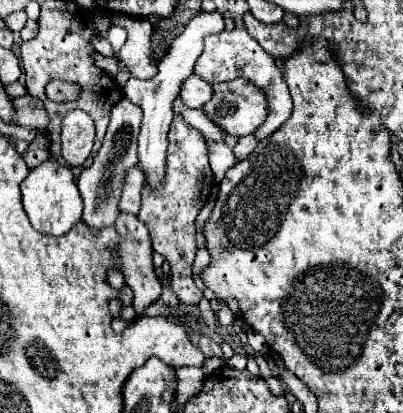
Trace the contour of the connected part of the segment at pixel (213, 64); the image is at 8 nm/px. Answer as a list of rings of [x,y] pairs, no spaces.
[[[243,16],[235,18],[235,28],[231,32],[223,30],[219,34],[211,34],[205,38],[203,44],[203,52],[195,62],[193,74],[197,74],[199,78],[203,78],[209,84],[217,84],[217,82],[231,82],[235,78],[245,78],[249,82],[253,82],[255,86],[259,86],[263,90],[263,94],[267,96],[267,106],[269,106],[269,114],[267,120],[257,128],[257,132],[253,134],[257,140],[267,138],[269,134],[273,134],[289,116],[291,116],[291,96],[289,96],[289,88],[281,76],[281,70],[277,68],[275,60],[261,48],[261,44],[251,38],[247,34],[247,28],[243,24]]]

